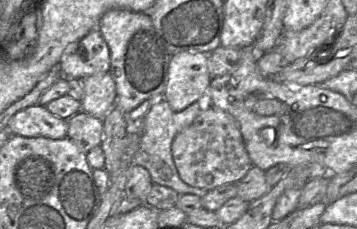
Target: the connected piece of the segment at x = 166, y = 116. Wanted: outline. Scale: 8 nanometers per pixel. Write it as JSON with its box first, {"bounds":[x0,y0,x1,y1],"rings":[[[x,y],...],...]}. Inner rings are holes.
{"bounds":[134,99,208,197],"rings":[[[163,99],[152,105],[143,120],[143,130],[140,146],[134,156],[134,164],[144,167],[150,174],[152,182],[169,187],[181,194],[194,194],[203,197],[208,190],[192,187],[186,184],[179,176],[178,170],[172,158],[172,142],[177,134],[188,127],[200,114],[202,108],[198,102],[194,102],[184,110],[175,112],[169,103]]]}

